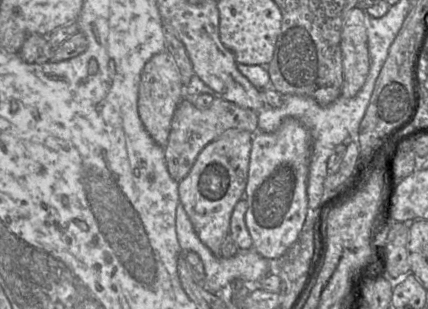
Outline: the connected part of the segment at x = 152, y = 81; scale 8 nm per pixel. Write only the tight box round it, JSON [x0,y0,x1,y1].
[137,50,184,147]

